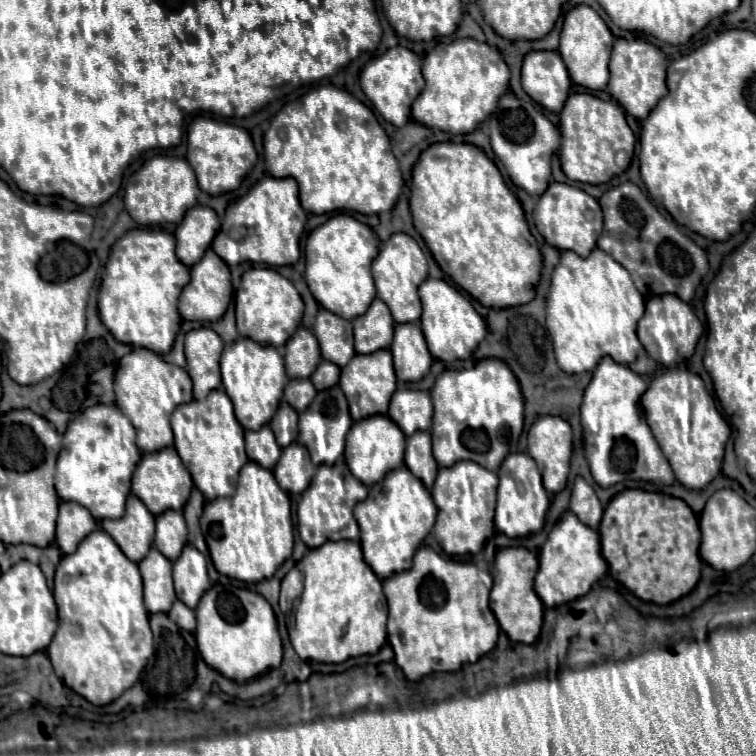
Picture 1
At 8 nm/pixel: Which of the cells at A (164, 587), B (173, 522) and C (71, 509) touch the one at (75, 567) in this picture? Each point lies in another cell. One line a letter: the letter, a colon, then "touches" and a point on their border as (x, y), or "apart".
A: touches (143, 589)
B: apart
C: touches (81, 542)

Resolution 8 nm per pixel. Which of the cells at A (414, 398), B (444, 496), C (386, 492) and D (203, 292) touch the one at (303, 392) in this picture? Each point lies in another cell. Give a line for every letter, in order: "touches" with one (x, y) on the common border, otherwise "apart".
A: apart
B: apart
C: apart
D: apart

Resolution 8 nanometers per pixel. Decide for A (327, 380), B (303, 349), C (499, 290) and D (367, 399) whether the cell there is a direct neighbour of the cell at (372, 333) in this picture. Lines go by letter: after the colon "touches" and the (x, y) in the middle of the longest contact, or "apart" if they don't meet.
A: apart
B: apart
C: apart
D: touches (372, 351)

